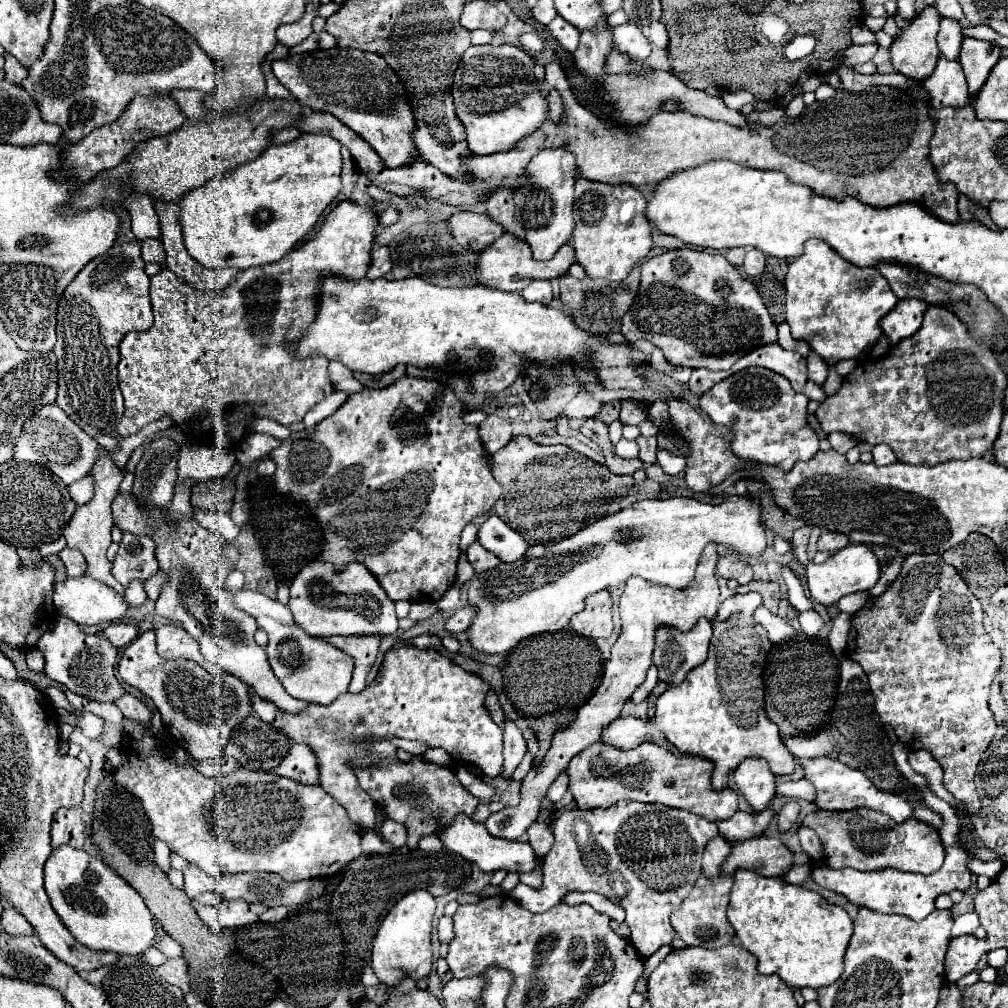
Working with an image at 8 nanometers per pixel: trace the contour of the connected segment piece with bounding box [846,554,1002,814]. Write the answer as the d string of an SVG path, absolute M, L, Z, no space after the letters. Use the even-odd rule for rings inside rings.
M926 554L926 556L906 556L904 564L902 564L902 576L898 576L898 580L894 580L894 584L890 584L890 588L886 588L886 592L878 598L868 598L868 602L860 608L860 612L856 612L852 616L852 626L850 626L850 632L848 632L848 646L846 646L846 656L854 662L858 662L866 676L868 676L868 684L870 684L870 690L876 698L876 710L880 714L880 720L884 724L890 724L898 736L898 740L908 748L908 750L928 750L936 760L938 764L942 766L944 770L944 788L956 798L960 800L970 814L978 812L980 808L980 798L976 794L976 788L974 788L974 774L976 774L976 766L978 762L982 760L982 754L986 752L986 748L990 746L994 734L996 734L996 718L990 710L990 704L988 704L988 698L990 698L990 684L996 676L996 672L1000 670L1000 650L992 644L990 636L984 632L984 626L982 626L982 604L980 600L974 596L974 592L966 586L966 582L960 578L960 574L956 572L954 566L946 564L938 554Z

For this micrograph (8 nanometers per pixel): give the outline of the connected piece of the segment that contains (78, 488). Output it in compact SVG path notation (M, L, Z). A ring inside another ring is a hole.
M86 474L82 480L70 484L70 496L74 498L74 502L78 506L86 504L92 498L92 494L94 494L94 476L90 476L90 474Z

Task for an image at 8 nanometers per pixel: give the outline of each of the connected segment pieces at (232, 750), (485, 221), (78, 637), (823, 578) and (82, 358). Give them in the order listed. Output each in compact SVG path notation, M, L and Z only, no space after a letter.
M252 712L250 718L232 732L224 754L234 756L244 768L270 772L286 750L286 738L280 732L274 732L272 726L264 724L258 714Z
M456 212L450 216L448 226L454 234L454 238L476 252L482 252L486 244L494 242L498 236L502 236L506 230L502 224L490 220L488 214L474 214L474 212Z
M58 616L52 622L52 626L46 630L46 634L38 640L36 648L44 654L46 660L44 672L52 680L64 684L74 694L80 694L96 702L114 702L118 700L118 696L122 696L124 688L114 676L118 648L114 648L110 640L98 634L86 634L80 630L80 626L74 624L74 620L66 620L66 616Z
M848 544L846 548L838 550L822 564L812 564L812 562L806 564L806 580L808 580L810 594L816 602L824 606L836 604L846 594L872 588L878 582L878 572L880 572L878 558L874 556L872 548L866 544Z
M140 242L116 244L108 254L94 258L80 274L72 280L72 284L64 290L62 300L58 304L58 342L54 346L56 368L58 368L58 398L56 404L92 438L96 436L112 436L116 432L118 420L122 418L122 392L116 380L118 366L118 344L132 330L148 330L152 326L152 306L150 306L150 278L144 272L146 262L140 256Z

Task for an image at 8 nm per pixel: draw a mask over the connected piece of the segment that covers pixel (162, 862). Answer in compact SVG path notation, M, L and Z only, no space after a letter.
M156 840L154 842L154 856L156 856L156 864L164 872L168 872L168 868L170 868L170 848L168 848L168 844L162 844L162 840Z

